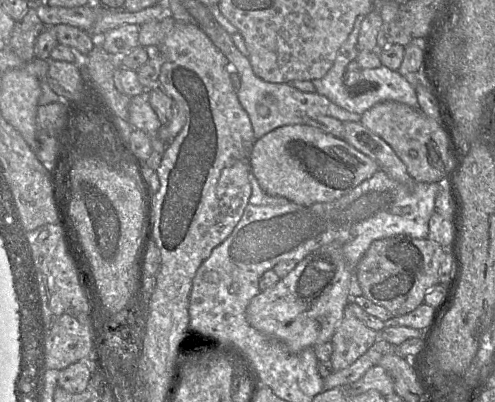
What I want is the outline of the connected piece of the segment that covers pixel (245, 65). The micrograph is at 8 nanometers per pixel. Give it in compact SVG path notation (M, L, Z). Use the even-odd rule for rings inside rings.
M215 24L215 32L208 27L201 28L211 39L214 45L223 53L231 65L232 72L236 72L240 79L240 86L237 89L238 100L247 112L255 139L258 140L267 133L287 125L307 125L308 119L319 115L330 116L341 122L359 122L361 115L349 112L333 103L327 97L316 92L307 93L298 90L291 84L266 82L259 78L253 71L248 57L244 56L235 46L231 35L220 25ZM262 104L268 107L269 114L261 116L257 111L257 105Z

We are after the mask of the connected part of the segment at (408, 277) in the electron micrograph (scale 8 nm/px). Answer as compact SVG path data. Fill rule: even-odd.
M396 235L375 240L356 267L362 294L376 305L386 308L394 317L408 314L424 303L425 294L430 288L439 284L439 269L444 254L445 249L428 238L417 239L407 235Z

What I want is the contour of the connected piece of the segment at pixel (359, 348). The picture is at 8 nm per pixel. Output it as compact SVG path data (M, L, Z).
M345 307L344 316L332 338L333 352L330 358L335 371L353 364L379 339L379 333L368 328Z

